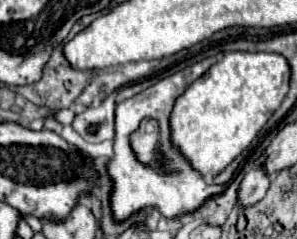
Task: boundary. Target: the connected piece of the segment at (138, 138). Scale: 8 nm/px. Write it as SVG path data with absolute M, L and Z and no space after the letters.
M147 119L141 123L141 127L131 135L131 147L135 149L135 155L141 163L153 163L157 159L155 147L159 139L159 127L155 121Z

